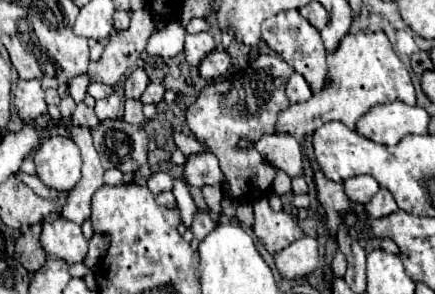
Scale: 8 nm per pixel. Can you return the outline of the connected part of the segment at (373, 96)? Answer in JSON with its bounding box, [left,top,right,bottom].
[275,31,415,139]

